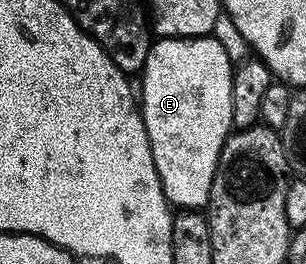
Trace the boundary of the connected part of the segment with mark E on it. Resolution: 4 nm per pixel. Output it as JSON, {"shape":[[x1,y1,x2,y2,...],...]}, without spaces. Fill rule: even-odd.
{"shape":[[212,34,204,36,194,36,192,39,157,39,152,45,150,54,144,63,144,70,140,88,138,84,138,107,144,118,146,126,146,134,150,142,150,150,154,154,154,166,156,173,160,179,160,185,164,191,165,201,169,205,175,206,180,210,200,210,205,207,210,198,210,190,212,189,212,179,216,173,216,163,220,157,222,146,228,141,232,127,232,111,230,110,230,86,232,85,232,70,234,64,227,57,226,50,218,43]]}

